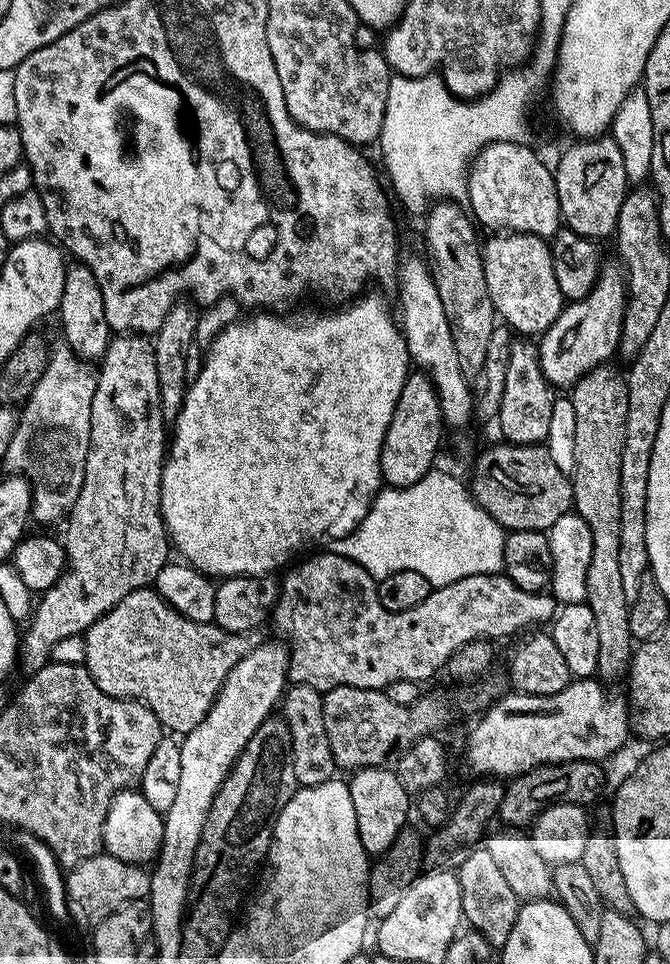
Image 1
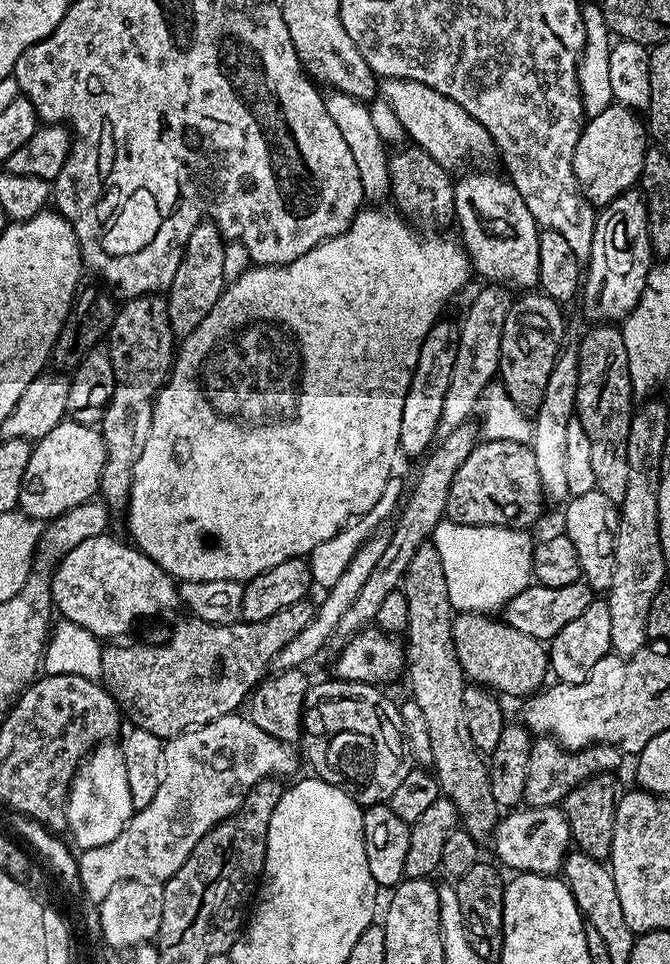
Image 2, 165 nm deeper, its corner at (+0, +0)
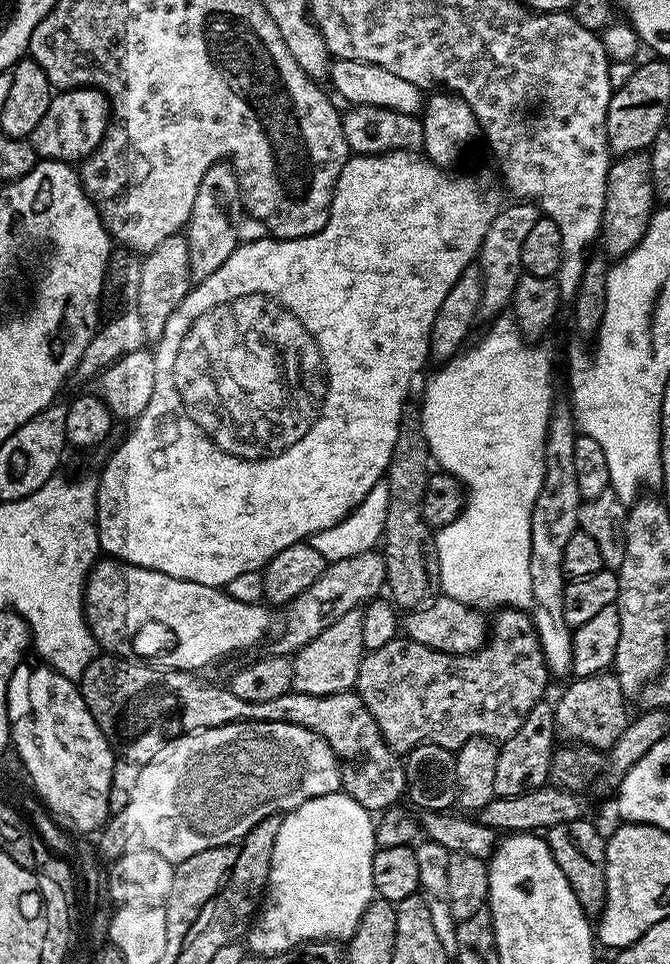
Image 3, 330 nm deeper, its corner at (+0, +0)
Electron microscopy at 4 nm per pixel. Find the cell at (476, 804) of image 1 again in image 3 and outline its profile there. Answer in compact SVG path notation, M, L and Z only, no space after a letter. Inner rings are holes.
M548 702L536 704L534 710L526 714L526 722L518 726L518 730L509 740L499 745L494 777L495 795L517 796L545 787L548 784L548 771L557 740L553 705Z

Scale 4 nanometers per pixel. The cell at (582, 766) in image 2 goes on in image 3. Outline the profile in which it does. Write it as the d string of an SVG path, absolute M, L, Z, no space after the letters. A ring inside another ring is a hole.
M600 672L598 675L573 679L570 683L553 705L557 737L566 742L593 745L603 752L611 751L630 723L630 715L625 708L628 702L615 673Z

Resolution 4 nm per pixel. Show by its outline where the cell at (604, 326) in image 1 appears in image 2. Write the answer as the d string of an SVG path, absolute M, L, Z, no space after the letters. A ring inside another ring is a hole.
M639 191L618 194L599 209L594 242L582 276L584 316L588 322L620 322L642 298L648 274L654 267L652 243L648 237L646 202Z

